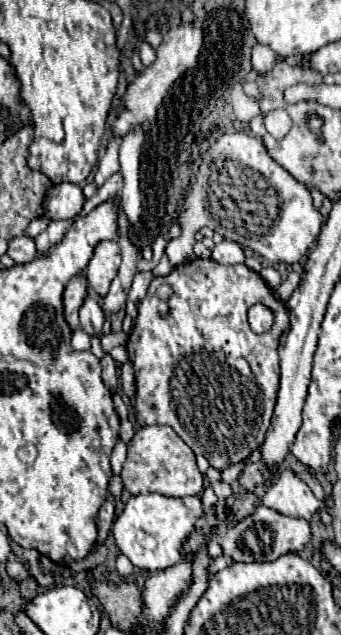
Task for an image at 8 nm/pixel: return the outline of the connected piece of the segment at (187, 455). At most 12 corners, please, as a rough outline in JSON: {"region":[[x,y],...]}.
{"region":[[168,426],[128,442],[130,494],[200,496],[192,448]]}

